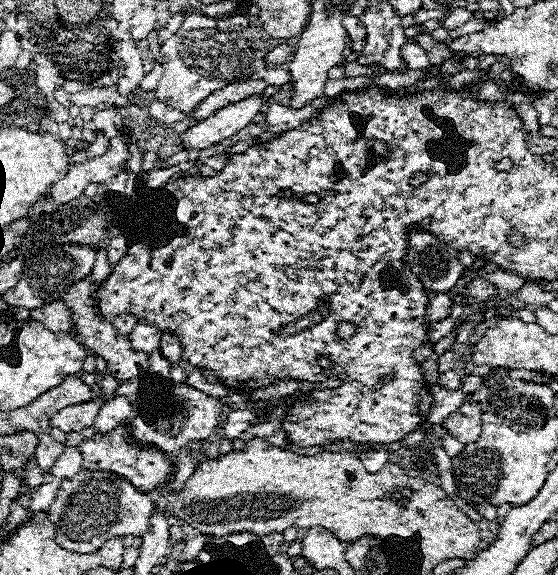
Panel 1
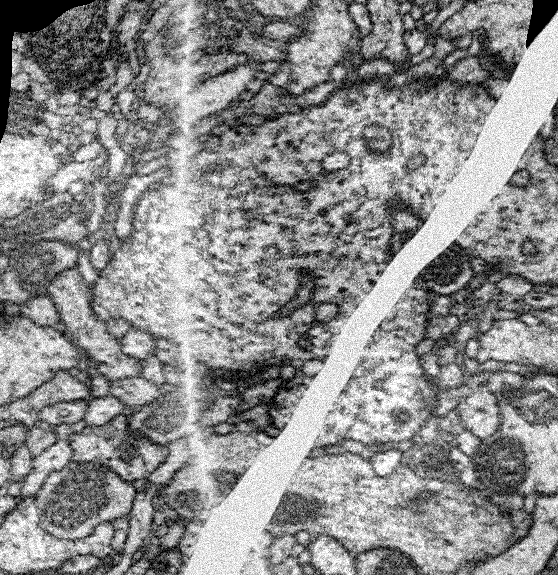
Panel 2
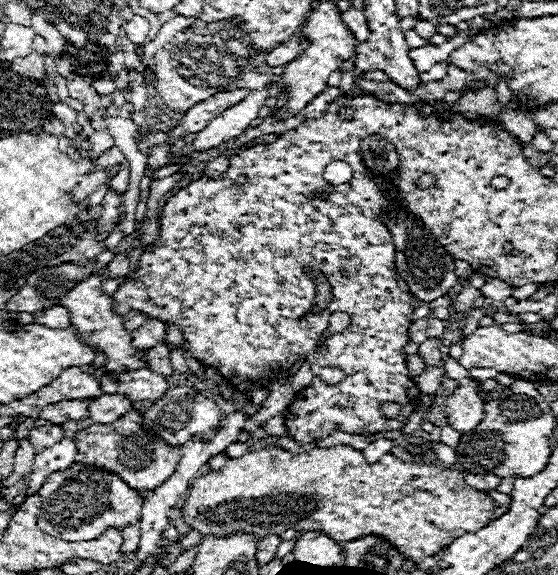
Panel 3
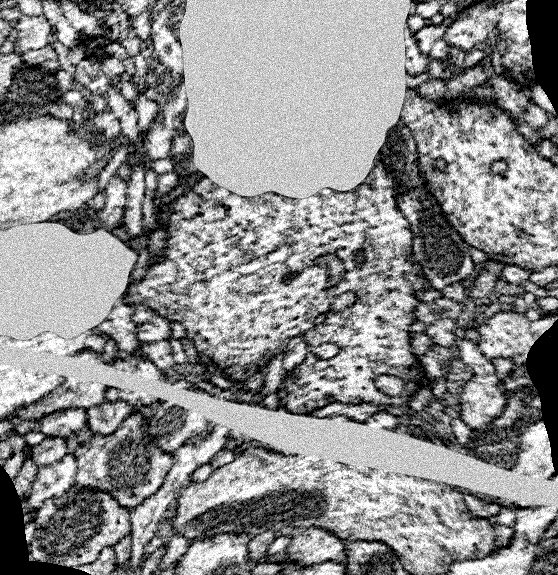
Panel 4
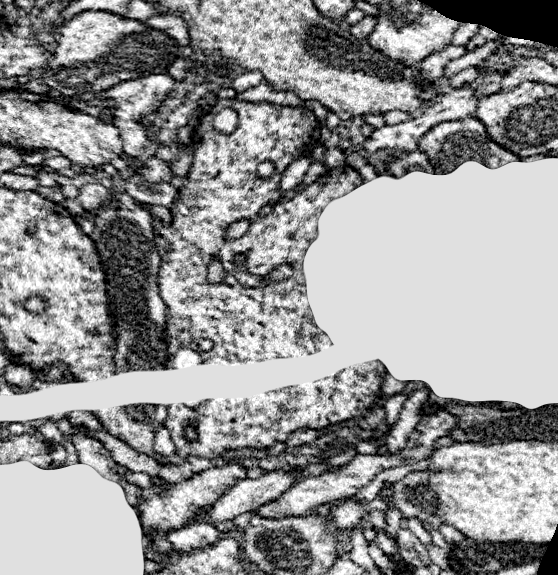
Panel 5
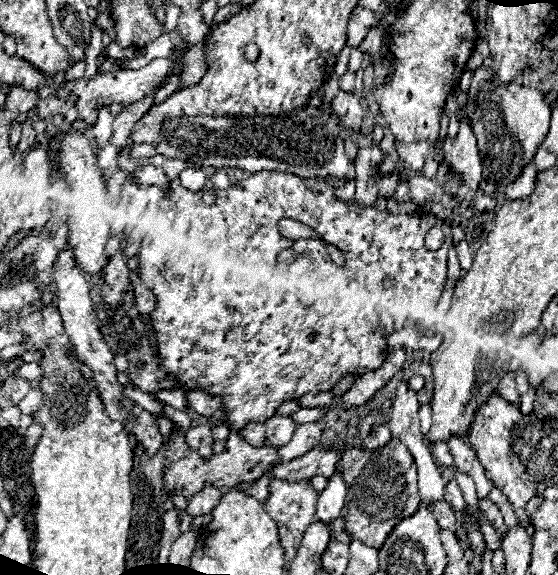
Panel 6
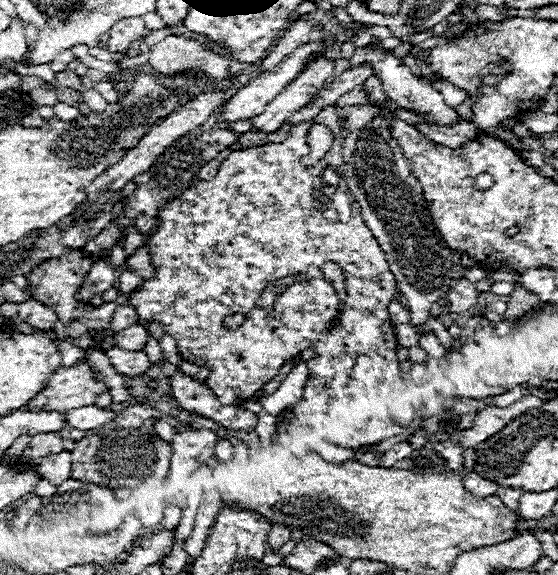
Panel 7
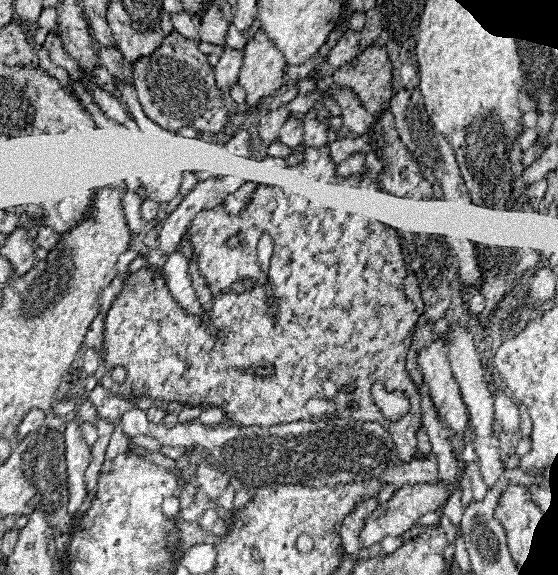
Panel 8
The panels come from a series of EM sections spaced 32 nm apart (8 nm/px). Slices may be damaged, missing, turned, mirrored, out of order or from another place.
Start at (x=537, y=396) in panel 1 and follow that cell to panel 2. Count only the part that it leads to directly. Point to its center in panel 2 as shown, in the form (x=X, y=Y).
(x=532, y=453)

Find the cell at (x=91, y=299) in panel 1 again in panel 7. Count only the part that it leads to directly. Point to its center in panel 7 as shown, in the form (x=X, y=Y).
(x=56, y=282)

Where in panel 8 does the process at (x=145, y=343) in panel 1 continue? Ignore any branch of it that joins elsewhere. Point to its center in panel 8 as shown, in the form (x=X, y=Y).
(x=290, y=135)

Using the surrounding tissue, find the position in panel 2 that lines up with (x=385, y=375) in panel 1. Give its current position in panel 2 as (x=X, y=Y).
(x=388, y=370)

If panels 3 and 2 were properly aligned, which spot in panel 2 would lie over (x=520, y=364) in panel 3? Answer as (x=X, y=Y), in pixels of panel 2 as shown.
(x=539, y=357)

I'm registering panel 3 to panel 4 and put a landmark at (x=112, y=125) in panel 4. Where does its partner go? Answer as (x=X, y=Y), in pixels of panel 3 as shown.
(x=108, y=142)

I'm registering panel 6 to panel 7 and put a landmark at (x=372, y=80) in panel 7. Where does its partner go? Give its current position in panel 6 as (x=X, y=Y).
(x=116, y=108)

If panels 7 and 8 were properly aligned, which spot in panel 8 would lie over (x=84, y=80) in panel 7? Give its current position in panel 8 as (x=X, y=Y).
(x=551, y=172)

